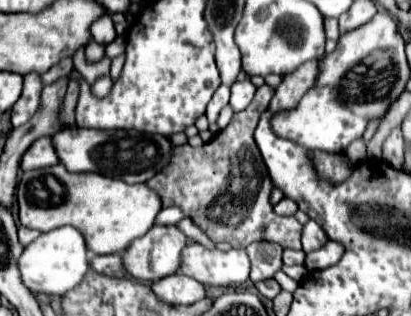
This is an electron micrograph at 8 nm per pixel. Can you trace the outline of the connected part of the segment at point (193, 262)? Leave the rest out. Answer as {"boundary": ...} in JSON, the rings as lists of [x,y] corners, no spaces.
{"boundary":[[[187,245],[181,253],[181,273],[203,285],[227,287],[249,281],[249,257],[245,249],[205,249],[203,245]]]}

